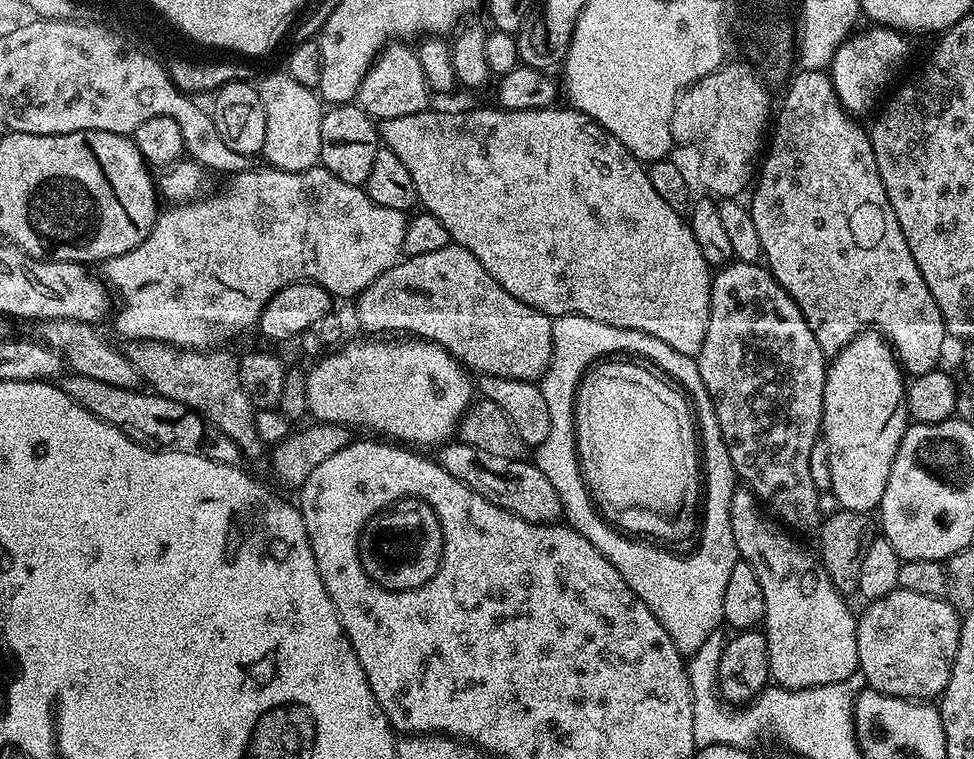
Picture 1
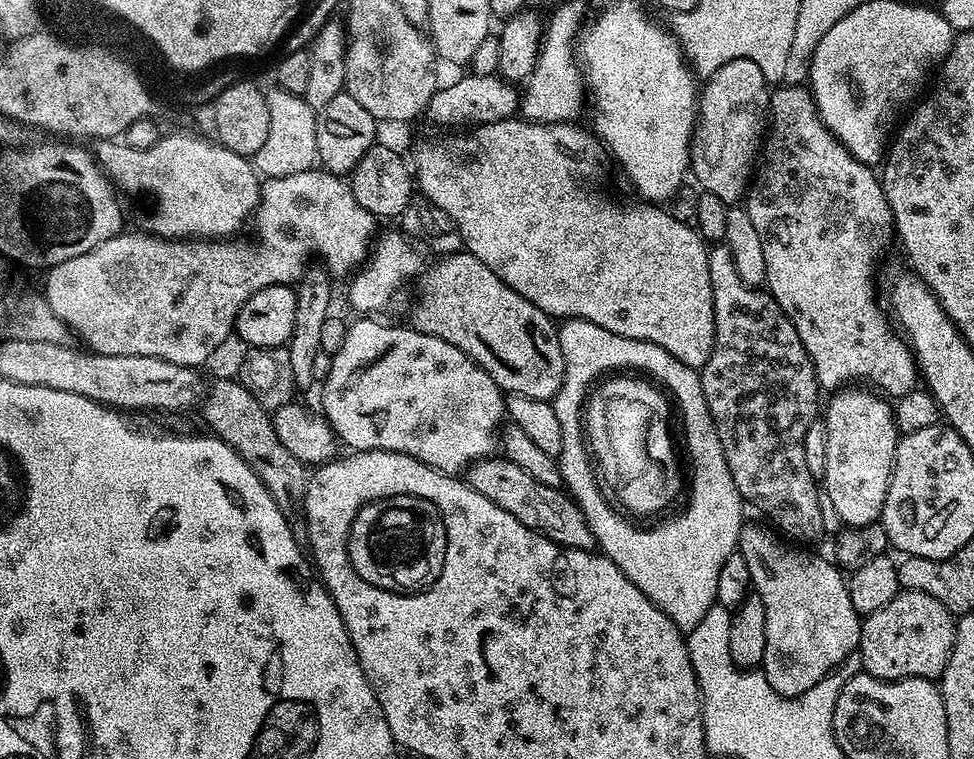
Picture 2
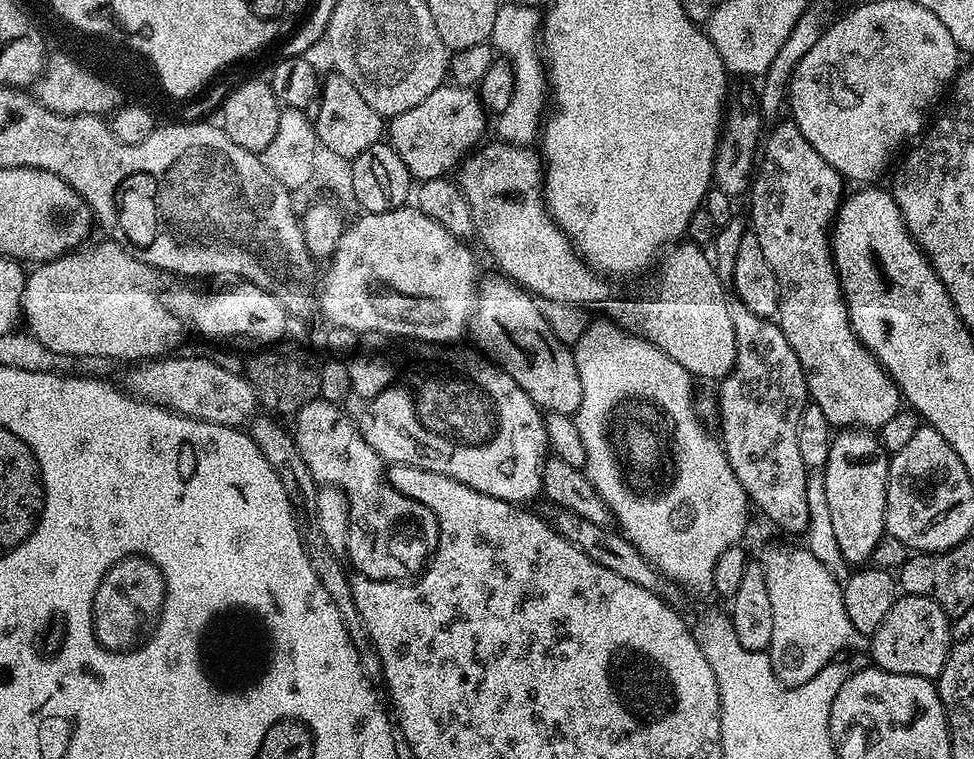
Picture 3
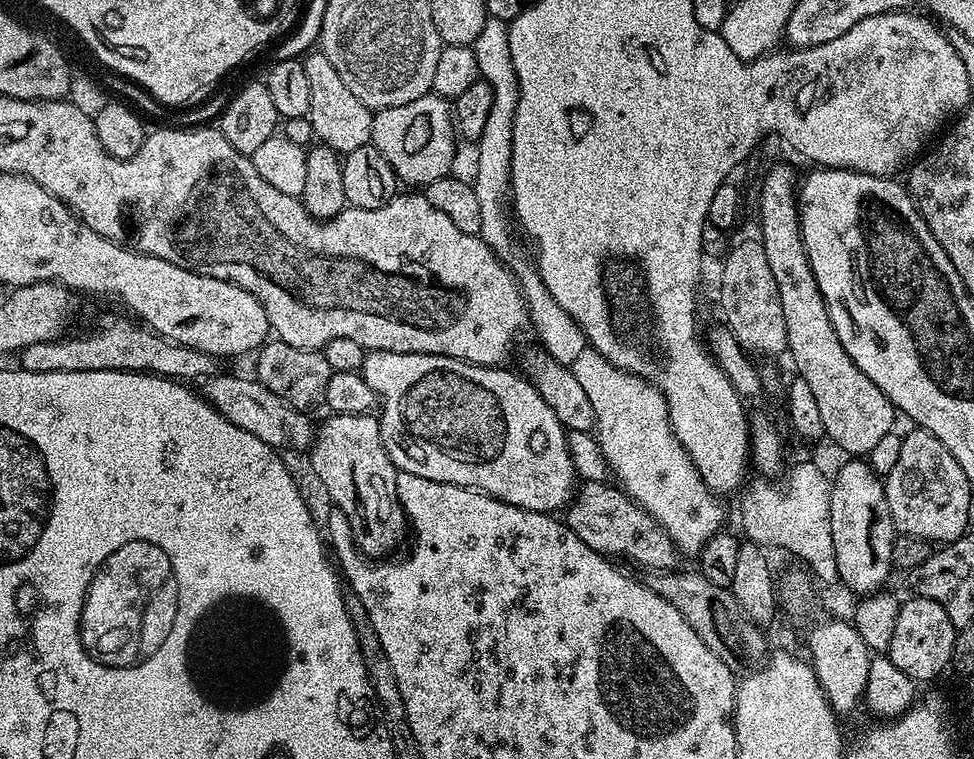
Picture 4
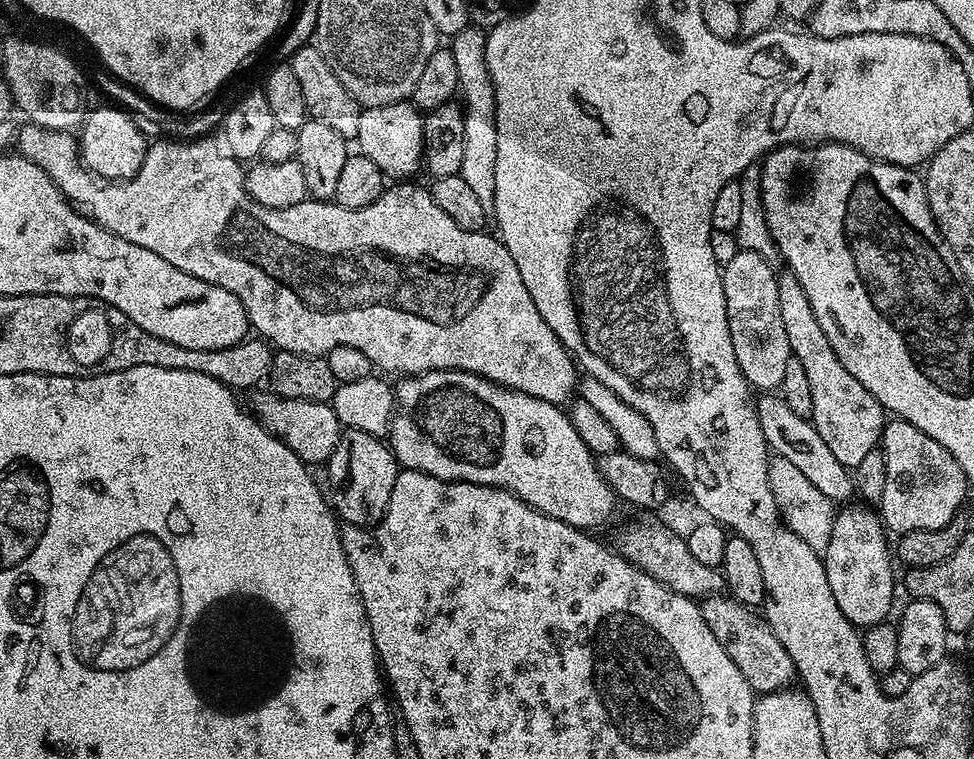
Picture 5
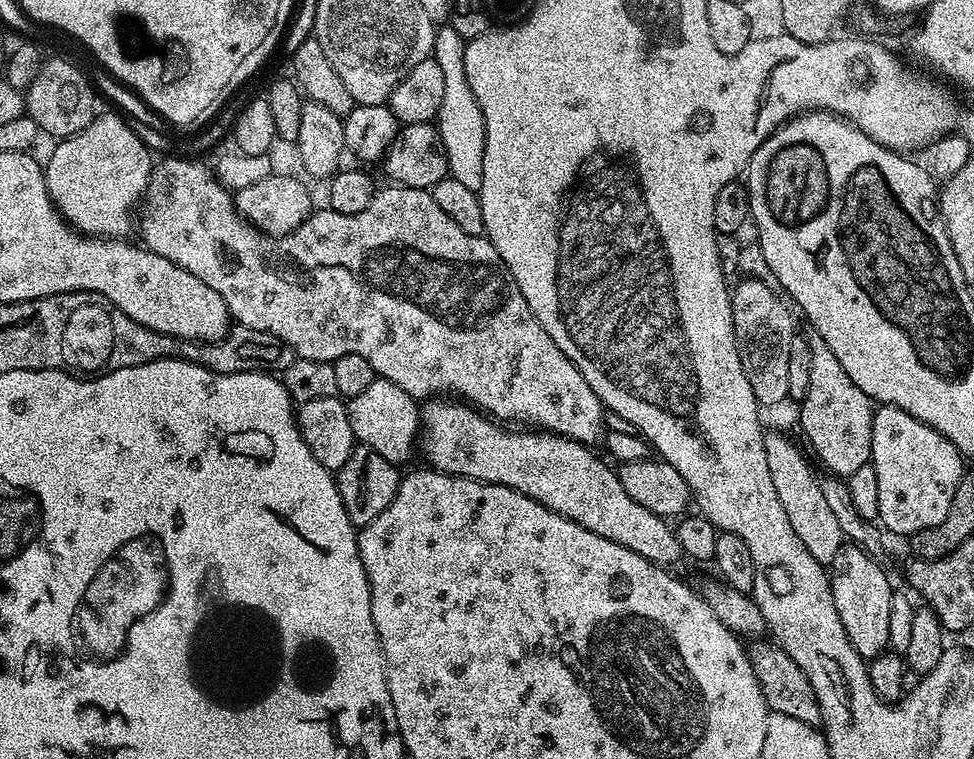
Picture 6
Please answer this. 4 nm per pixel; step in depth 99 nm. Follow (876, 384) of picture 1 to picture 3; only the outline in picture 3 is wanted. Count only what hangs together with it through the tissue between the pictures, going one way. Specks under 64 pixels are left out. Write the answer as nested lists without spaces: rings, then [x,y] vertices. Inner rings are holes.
[[[846,428],[837,431],[832,438],[830,458],[822,469],[826,486],[826,502],[830,505],[830,518],[834,521],[834,535],[838,537],[838,550],[842,550],[845,560],[852,566],[864,566],[871,561],[878,542],[886,535],[886,494],[890,487],[888,462],[890,456],[885,452],[879,435],[866,428]]]

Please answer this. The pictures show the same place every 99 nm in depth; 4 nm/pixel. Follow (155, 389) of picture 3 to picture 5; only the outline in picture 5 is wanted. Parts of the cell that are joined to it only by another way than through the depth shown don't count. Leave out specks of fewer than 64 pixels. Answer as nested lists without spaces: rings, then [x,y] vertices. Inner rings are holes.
[[[256,390],[251,393],[252,404],[250,411],[260,425],[270,434],[274,434],[302,462],[309,466],[327,465],[330,454],[334,454],[334,446],[338,446],[342,425],[338,414],[334,414],[331,403],[323,400],[295,400],[294,398],[282,398],[271,390]]]

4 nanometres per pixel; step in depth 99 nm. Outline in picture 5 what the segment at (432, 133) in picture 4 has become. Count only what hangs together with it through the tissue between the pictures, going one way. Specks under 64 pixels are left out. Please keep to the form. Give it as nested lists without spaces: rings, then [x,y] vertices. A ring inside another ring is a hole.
[[[400,100],[396,104],[387,104],[386,106],[364,108],[358,118],[358,130],[354,137],[354,143],[360,147],[357,148],[359,155],[370,158],[370,162],[374,162],[374,166],[378,166],[378,170],[382,170],[385,177],[396,182],[415,177],[412,175],[418,170],[421,171],[424,159],[424,116],[421,109],[408,100]]]

